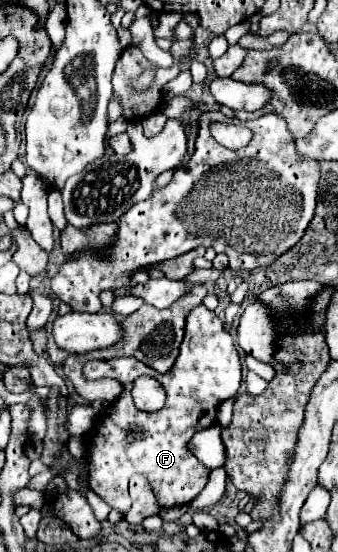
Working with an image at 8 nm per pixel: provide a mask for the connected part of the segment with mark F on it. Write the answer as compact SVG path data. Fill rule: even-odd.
M197 305L187 315L185 339L173 369L159 375L155 369L137 361L135 357L117 357L109 361L87 361L83 367L87 379L113 377L125 383L125 391L113 403L113 415L103 415L91 433L85 437L89 459L89 487L123 517L131 509L127 491L129 477L143 473L151 483L161 507L177 507L191 503L207 485L209 469L197 461L187 449L195 431L211 427L217 419L219 405L235 397L241 383L241 363L229 331L221 319L205 305ZM139 375L151 375L167 391L167 405L155 413L139 411L133 403L131 389Z

